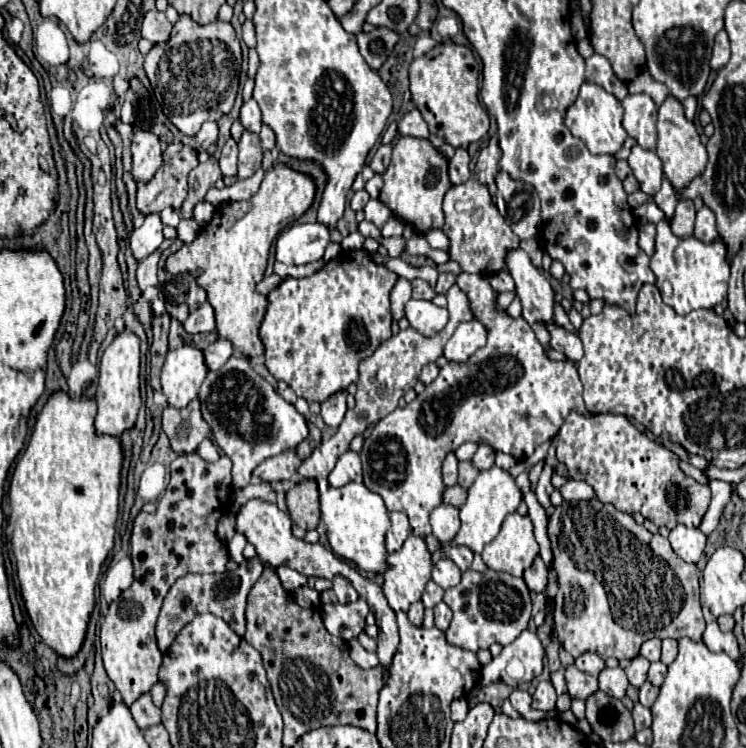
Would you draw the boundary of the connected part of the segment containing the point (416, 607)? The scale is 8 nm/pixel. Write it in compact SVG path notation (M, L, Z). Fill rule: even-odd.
M414 602L408 610L408 618L414 626L422 626L422 616L424 616L424 604L422 602Z

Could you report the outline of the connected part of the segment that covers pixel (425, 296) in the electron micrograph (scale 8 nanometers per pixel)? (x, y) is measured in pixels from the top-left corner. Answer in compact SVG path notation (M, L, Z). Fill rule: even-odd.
M412 280L412 288L414 288L414 292L412 292L412 298L420 298L420 300L432 300L434 296L436 296L436 292L434 292L434 288L428 284L428 282L424 282L424 280Z

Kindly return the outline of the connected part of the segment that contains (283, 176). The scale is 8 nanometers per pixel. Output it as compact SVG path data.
M276 164L266 172L260 190L250 200L216 208L214 218L200 230L198 238L166 260L166 270L172 276L202 270L196 284L206 290L208 302L216 312L216 332L220 338L228 338L244 358L264 356L258 328L266 314L268 300L256 292L256 284L264 276L272 242L282 228L296 222L310 208L314 190L312 178L294 172L284 164Z

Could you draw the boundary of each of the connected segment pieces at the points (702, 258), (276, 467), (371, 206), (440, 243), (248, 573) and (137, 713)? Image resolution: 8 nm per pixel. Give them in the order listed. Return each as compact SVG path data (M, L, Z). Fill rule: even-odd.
M666 220L656 224L656 252L650 258L650 268L656 274L656 286L668 280L672 284L672 294L662 296L662 300L672 306L678 314L688 314L696 308L712 308L726 300L730 264L726 260L726 246L720 238L710 244L700 242L696 236L678 238L672 234L670 224Z
M284 450L272 458L266 458L254 468L254 476L276 482L276 480L290 480L296 474L296 466L300 466L300 458L296 456L296 450Z
M376 198L376 200L370 200L370 202L366 204L364 212L366 212L366 220L374 222L378 228L382 228L384 222L388 222L388 218L392 216L390 208L388 208L384 202L380 202L378 198Z
M430 228L424 232L424 238L430 242L430 246L433 249L447 251L450 245L450 241L446 238L446 234L438 228Z
M258 556L244 560L236 570L224 572L224 574L186 574L174 582L170 592L164 598L162 612L158 616L156 624L156 638L158 638L158 648L166 652L170 644L176 640L178 632L196 616L210 612L218 618L222 618L238 636L244 634L244 608L246 608L246 596L250 588L256 584L264 570L264 564L260 562Z
M142 694L132 706L130 706L130 712L138 724L138 728L144 732L148 726L156 726L160 724L160 708L156 708L152 704L152 698L150 694Z

